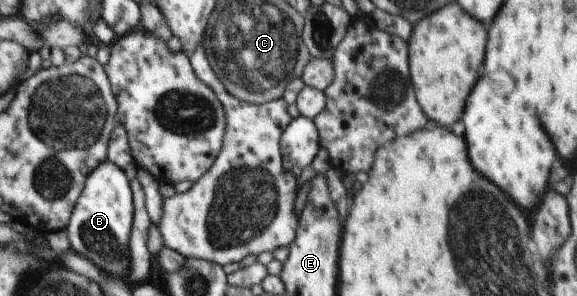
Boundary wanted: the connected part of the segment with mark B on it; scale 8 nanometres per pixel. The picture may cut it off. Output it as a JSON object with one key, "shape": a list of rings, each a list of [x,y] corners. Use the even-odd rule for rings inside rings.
{"shape":[[[109,159],[100,162],[87,175],[69,226],[65,229],[71,242],[71,250],[90,262],[93,261],[98,268],[117,275],[117,279],[124,277],[130,264],[128,240],[133,224],[133,213],[132,192],[126,174]]]}

